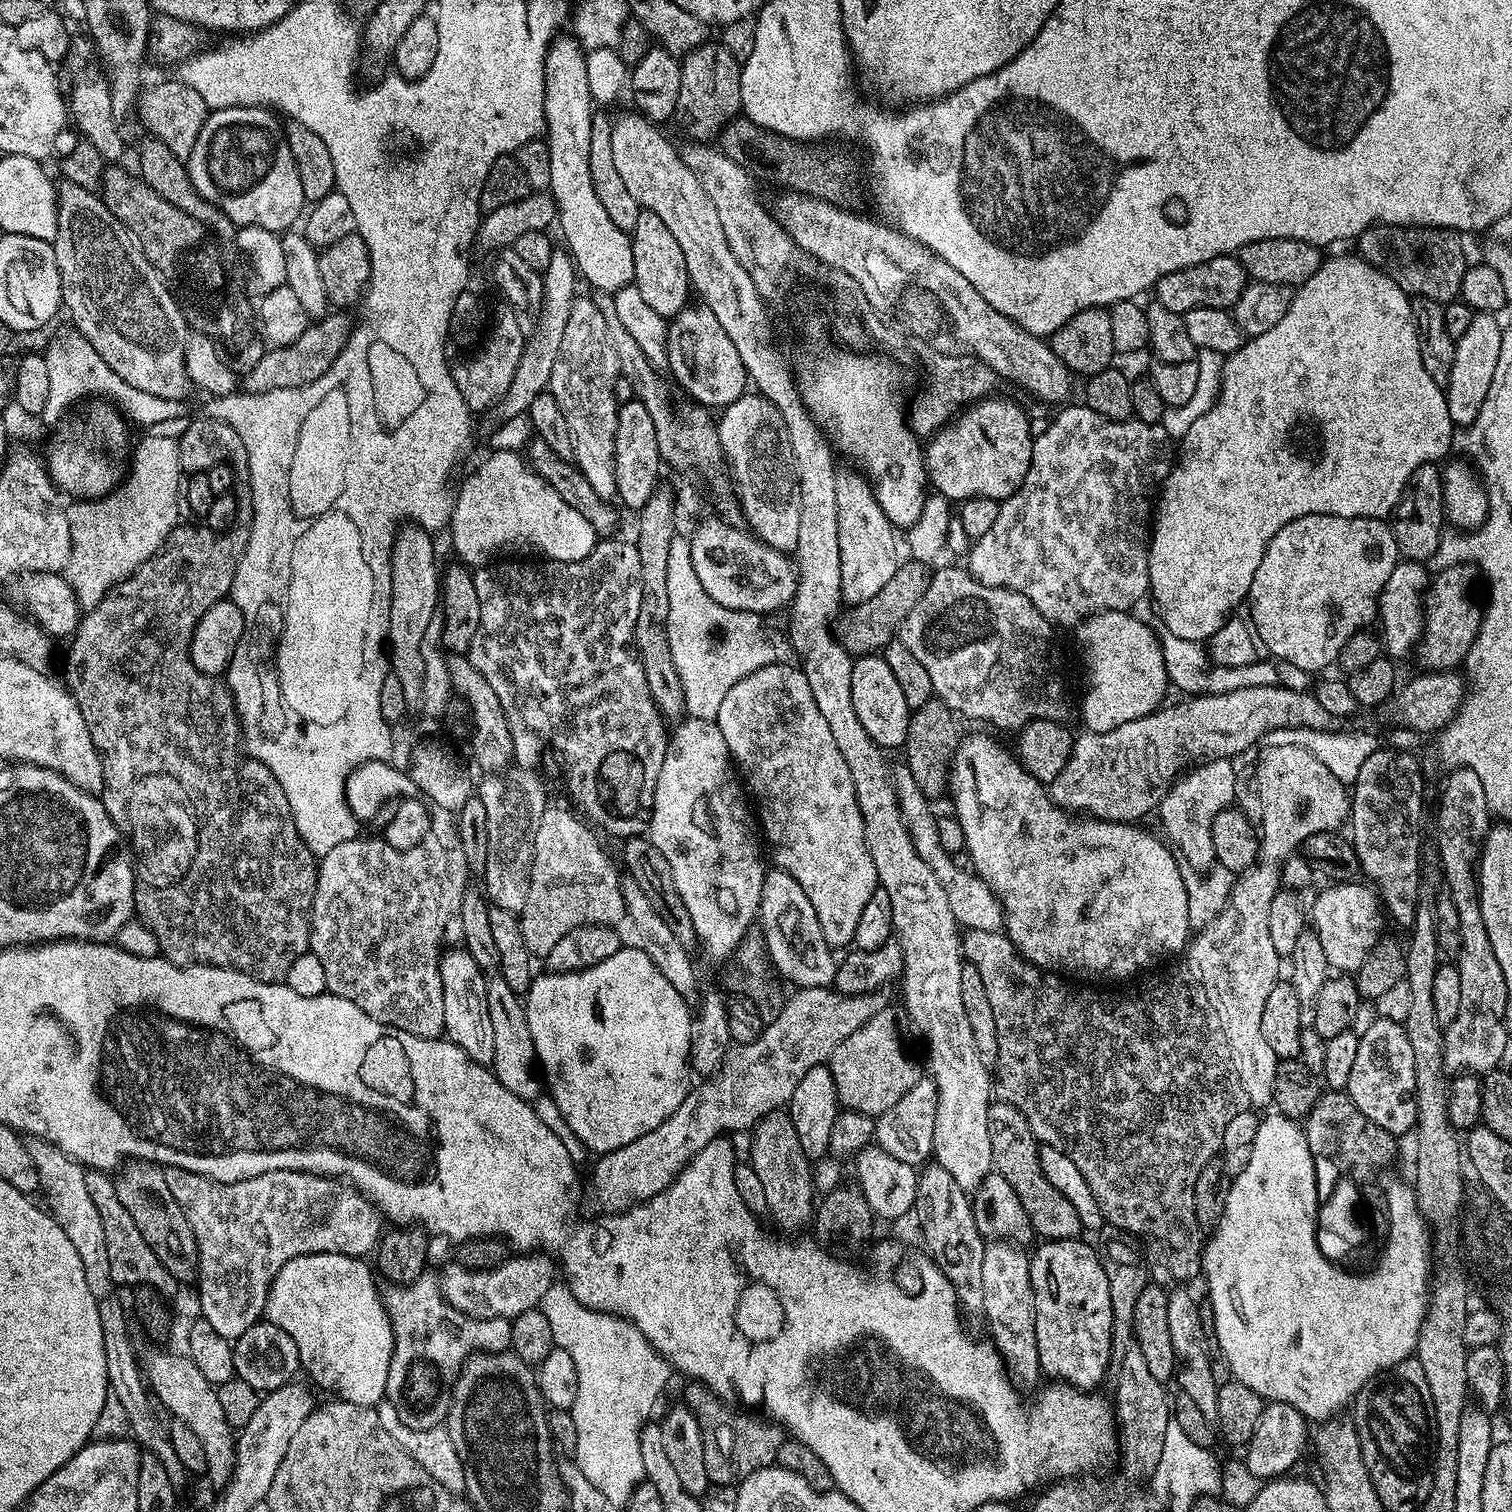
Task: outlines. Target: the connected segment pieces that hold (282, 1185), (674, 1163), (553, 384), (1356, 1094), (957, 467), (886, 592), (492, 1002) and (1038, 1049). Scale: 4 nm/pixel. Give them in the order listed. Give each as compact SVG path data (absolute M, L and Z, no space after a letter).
M174 1167L164 1177L198 1242L199 1315L231 1342L261 1323L271 1284L292 1258L320 1252L364 1258L380 1243L380 1213L357 1188L340 1178L278 1170L223 1184Z
M831 987L827 988L802 988L792 993L785 999L784 1009L782 1014L778 1014L778 1018L774 1018L774 1022L764 1025L764 1033L758 1039L749 1044L732 1044L726 1050L726 1054L722 1058L722 1062L718 1065L718 1071L714 1078L708 1078L705 1084L700 1084L689 1091L688 1097L682 1102L682 1106L678 1106L678 1110L674 1110L674 1114L670 1114L670 1118L666 1118L666 1122L662 1122L662 1126L658 1126L658 1130L650 1130L650 1134L642 1134L642 1138L638 1138L634 1142L630 1142L630 1146L622 1146L613 1152L603 1153L599 1157L600 1160L592 1168L592 1196L596 1199L596 1204L605 1213L611 1214L614 1212L621 1212L629 1207L633 1202L642 1200L649 1200L652 1196L656 1196L666 1186L674 1182L674 1178L678 1173L698 1155L711 1140L717 1139L721 1134L732 1134L728 1132L744 1132L755 1128L756 1123L766 1114L783 1109L787 1105L788 1100L794 1094L794 1089L798 1087L798 1082L802 1082L802 1078L806 1074L806 1070L810 1070L814 1066L824 1064L831 1060L834 1050L846 1038L850 1038L850 1034L854 1034L854 1030L858 1030L858 1026L862 1026L866 1022L870 1022L870 1018L874 1018L874 1014L878 1014L886 1006L884 1000L884 992L877 990L874 992L867 992L866 994L858 994L857 996L846 996L842 992L833 990Z
M577 298L570 310L570 322L566 326L566 334L562 334L562 350L558 350L558 362L554 362L554 370L550 374L547 391L552 393L554 402L558 402L562 415L566 418L566 426L570 426L570 438L574 442L574 464L590 482L594 494L598 498L611 501L616 494L614 478L614 434L618 434L618 410L620 404L616 400L616 380L622 375L618 354L614 354L614 346L610 342L610 334L606 330L606 318L602 318L602 310L598 310L595 299Z
M1373 1019L1373 1024L1365 1032L1359 1033L1358 1055L1354 1066L1350 1069L1350 1082L1346 1089L1348 1097L1370 1118L1370 1122L1382 1126L1390 1135L1403 1138L1411 1133L1416 1126L1416 1083L1414 1082L1414 1053L1410 1047L1410 1038L1406 1038L1403 1024L1393 1020Z
M985 398L967 405L955 419L927 441L924 465L928 467L928 483L950 502L963 502L970 498L990 498L1003 502L1016 493L1018 486L1022 486L1026 470L1030 470L1033 440L1030 436L1029 413L1024 413L1012 400L996 399Z
M909 559L901 563L894 578L890 578L890 582L886 582L886 586L882 586L874 598L845 607L834 621L836 641L852 653L853 657L876 654L883 650L899 633L900 623L906 614L910 614L910 610L914 610L914 602L918 602L926 590L930 572L924 568L927 567L921 561Z
M499 974L487 977L486 1006L490 1010L490 1023L494 1029L494 1058L491 1069L498 1082L510 1090L510 1094L518 1094L518 1098L532 1102L541 1095L542 1080L538 1075L538 1061L534 1050L534 1038L530 1038L530 1026L526 1022L524 1000L510 986L506 986L506 978Z
M969 928L962 936L962 951L965 961L972 964L974 970L978 970L982 977L988 1001L994 1009L994 1026L998 1026L998 1058L994 1069L995 1095L1010 1106L1022 1110L1022 1114L1026 1114L1030 1130L1040 1144L1058 1146L1058 1150L1062 1150L1062 1154L1068 1155L1074 1161L1074 1166L1082 1170L1082 1178L1086 1178L1094 1198L1098 1198L1098 1206L1104 1212L1105 1221L1118 1226L1142 1245L1142 1255L1148 1262L1149 1277L1153 1283L1175 1286L1197 1279L1204 1263L1206 1240L1202 1235L1198 1214L1194 1214L1194 1182L1198 1182L1198 1174L1202 1174L1207 1164L1217 1159L1230 1118L1234 1118L1234 1114L1243 1112L1246 1108L1244 1087L1236 1073L1232 1049L1218 1031L1217 1021L1210 1018L1209 1009L1205 1004L1204 989L1195 979L1187 975L1175 976L1172 972L1160 972L1157 976L1142 981L1137 988L1128 988L1125 992L1095 992L1092 989L1095 987L1092 986L1075 988L1072 984L1063 984L1060 981L1063 979L1057 973L1039 968L1037 964L1025 960L1003 931Z

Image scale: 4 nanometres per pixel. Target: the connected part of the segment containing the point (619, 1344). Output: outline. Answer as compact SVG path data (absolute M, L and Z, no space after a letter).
M555 1282L541 1298L538 1307L546 1314L546 1322L550 1322L556 1347L569 1352L577 1370L577 1397L570 1409L574 1418L574 1430L578 1430L574 1461L582 1473L586 1474L591 1485L602 1490L610 1502L627 1505L630 1494L634 1494L637 1484L644 1480L640 1429L651 1417L648 1415L651 1414L656 1399L665 1395L666 1380L670 1378L673 1369L630 1321L614 1316L611 1312L594 1312L582 1307L567 1283Z

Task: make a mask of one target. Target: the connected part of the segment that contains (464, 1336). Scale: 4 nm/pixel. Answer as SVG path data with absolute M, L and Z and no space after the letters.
M423 1274L416 1281L409 1284L391 1284L385 1283L382 1288L382 1299L386 1312L392 1321L393 1328L393 1357L390 1358L389 1373L386 1377L386 1396L387 1399L398 1410L398 1414L402 1418L402 1422L406 1422L406 1426L414 1426L418 1430L426 1430L427 1428L441 1427L448 1419L448 1410L452 1407L452 1386L456 1383L456 1377L459 1376L461 1367L469 1356L478 1352L507 1352L512 1347L512 1320L506 1317L490 1318L489 1320L475 1320L468 1317L467 1314L455 1309L454 1306L444 1300L443 1294L440 1292L440 1282L435 1275Z

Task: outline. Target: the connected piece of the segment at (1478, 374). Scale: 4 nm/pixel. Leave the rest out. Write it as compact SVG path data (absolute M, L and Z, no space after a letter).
M1492 314L1473 315L1472 325L1462 334L1462 338L1456 341L1454 350L1454 362L1450 368L1450 378L1444 388L1444 397L1447 398L1447 410L1453 425L1466 428L1476 420L1478 410L1481 409L1482 402L1485 401L1486 394L1490 390L1490 382L1494 382L1494 369L1498 367L1498 354L1502 354L1502 334L1504 328L1499 324L1497 317Z

